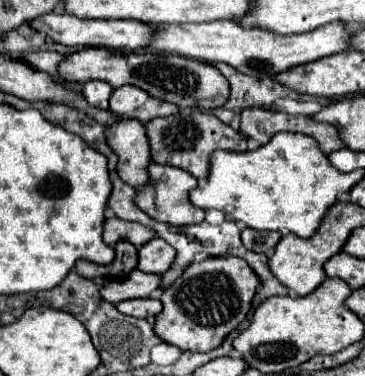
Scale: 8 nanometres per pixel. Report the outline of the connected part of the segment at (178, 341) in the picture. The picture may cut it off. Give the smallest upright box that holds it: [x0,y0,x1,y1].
[155,258,259,352]

